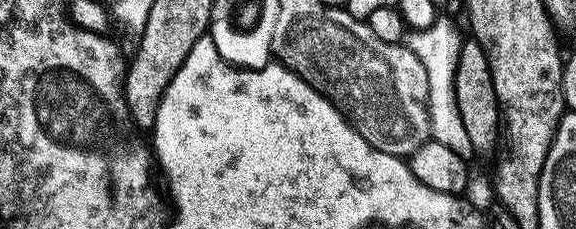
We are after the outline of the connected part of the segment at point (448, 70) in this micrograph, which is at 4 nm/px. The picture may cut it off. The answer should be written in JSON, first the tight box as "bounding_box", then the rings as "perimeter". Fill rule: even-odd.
{"bounding_box":[407,17,475,161],"perimeter":[[[437,17],[429,28],[410,30],[407,35],[407,46],[419,61],[423,61],[423,69],[427,71],[427,93],[429,99],[429,129],[432,142],[447,145],[451,153],[460,159],[469,161],[475,153],[471,149],[471,141],[467,138],[467,129],[463,129],[463,117],[459,117],[459,109],[455,105],[455,65],[459,61],[459,53],[463,42],[463,35],[457,32],[452,18]]]}

